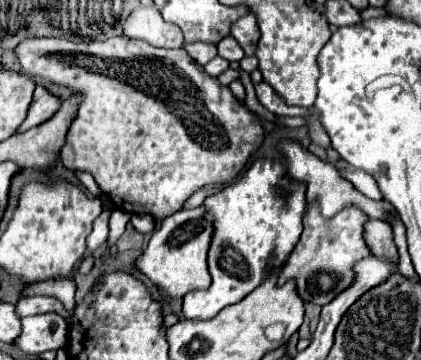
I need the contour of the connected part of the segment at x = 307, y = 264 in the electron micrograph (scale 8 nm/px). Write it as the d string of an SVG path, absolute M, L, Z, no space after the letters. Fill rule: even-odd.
M311 205L303 217L303 235L291 251L287 263L279 271L279 283L285 283L289 277L297 279L297 293L303 301L311 301L315 305L325 305L333 295L341 293L349 287L353 273L351 267L357 259L369 255L369 247L363 241L363 223L367 215L361 209L349 207L337 213L333 219L325 221L315 205Z

